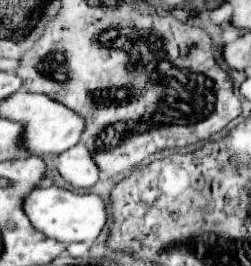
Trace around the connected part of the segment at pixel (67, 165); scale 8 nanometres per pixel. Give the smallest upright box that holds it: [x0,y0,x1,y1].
[57,145,99,189]

